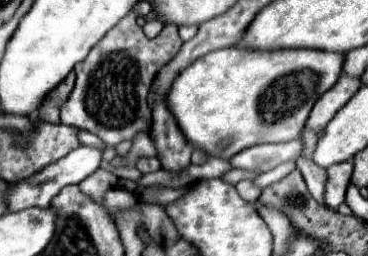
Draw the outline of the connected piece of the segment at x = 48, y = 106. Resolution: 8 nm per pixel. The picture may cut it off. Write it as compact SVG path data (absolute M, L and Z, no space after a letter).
M70 73L70 75L46 97L46 101L42 103L42 107L38 109L40 119L50 121L50 123L60 123L60 107L62 107L62 103L64 103L64 101L68 99L68 95L70 95L70 91L72 91L72 87L74 87L74 79L76 79L76 75Z

